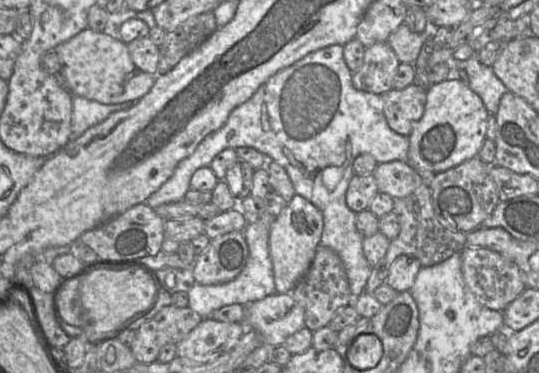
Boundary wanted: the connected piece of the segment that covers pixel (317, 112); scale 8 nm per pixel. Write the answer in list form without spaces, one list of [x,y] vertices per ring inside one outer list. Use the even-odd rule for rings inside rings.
[[[333,44],[310,52],[289,67],[280,70],[262,84],[256,93],[245,103],[236,107],[225,125],[209,134],[197,146],[192,155],[184,159],[173,175],[145,202],[153,209],[184,200],[190,189],[190,180],[196,170],[210,166],[212,160],[227,148],[252,147],[261,152],[268,161],[275,161],[287,172],[296,194],[314,204],[323,215],[323,231],[320,245],[333,249],[340,257],[348,278],[350,291],[355,299],[365,292],[372,267],[369,265],[362,246],[363,236],[356,227],[356,215],[346,204],[346,191],[353,170],[354,159],[362,153],[368,153],[378,163],[389,161],[407,161],[408,136],[393,131],[385,118],[383,101],[380,94],[356,89],[352,82],[353,72],[348,68],[343,45]]]

